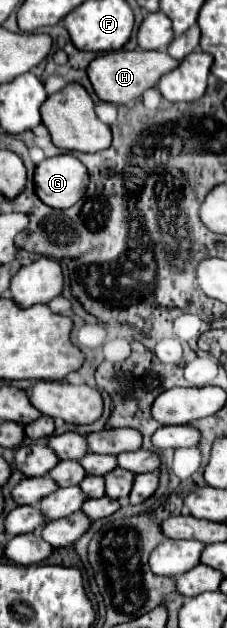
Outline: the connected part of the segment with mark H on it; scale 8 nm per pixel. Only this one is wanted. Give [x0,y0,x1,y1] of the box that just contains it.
[88,50,178,104]

